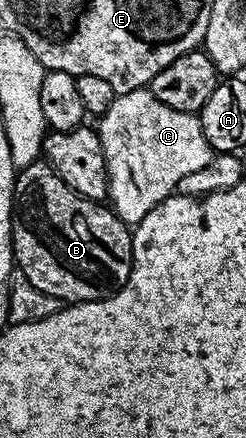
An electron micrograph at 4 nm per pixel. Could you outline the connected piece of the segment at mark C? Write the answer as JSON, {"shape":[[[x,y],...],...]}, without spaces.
{"shape":[[[147,87],[119,93],[110,110],[106,110],[106,114],[99,117],[98,131],[102,142],[102,154],[106,158],[107,199],[116,217],[129,226],[140,224],[142,218],[146,218],[146,214],[154,210],[154,206],[158,206],[166,197],[176,192],[178,182],[182,182],[186,174],[202,170],[202,166],[209,164],[214,155],[200,125],[199,115],[162,106],[162,102],[158,102],[158,98],[154,98],[154,94]]]}

